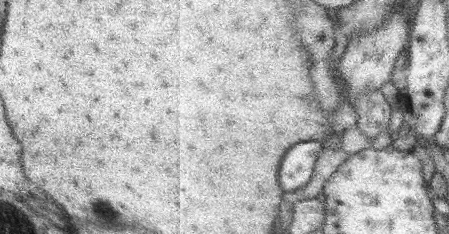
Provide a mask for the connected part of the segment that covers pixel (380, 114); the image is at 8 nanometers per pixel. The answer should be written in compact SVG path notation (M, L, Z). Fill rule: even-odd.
M382 91L360 96L355 102L355 109L359 114L358 127L369 138L378 138L391 128L395 111Z

